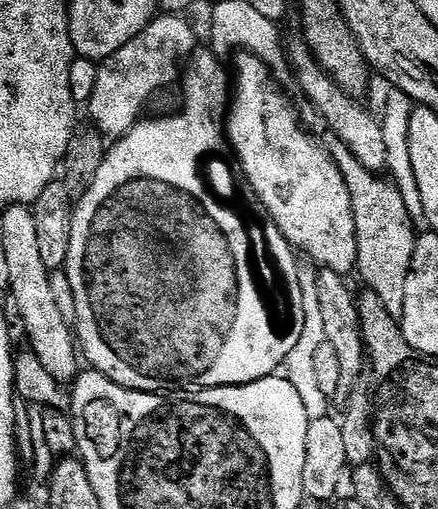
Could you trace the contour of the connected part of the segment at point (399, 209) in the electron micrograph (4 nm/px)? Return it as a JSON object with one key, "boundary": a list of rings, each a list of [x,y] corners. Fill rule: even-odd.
{"boundary":[[[327,133],[324,145],[333,158],[344,184],[348,184],[348,196],[352,200],[352,216],[356,220],[356,248],[358,264],[356,274],[366,283],[365,289],[371,290],[380,298],[384,308],[392,312],[394,319],[401,319],[404,312],[404,280],[412,264],[412,252],[416,231],[404,205],[404,196],[394,187],[393,181],[379,176],[375,171],[364,168],[356,156],[335,134]]]}

